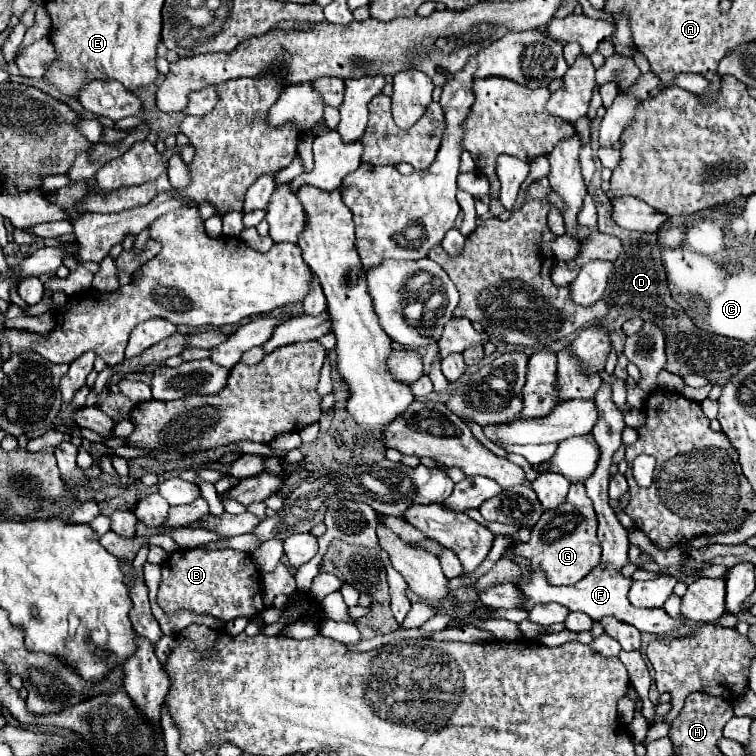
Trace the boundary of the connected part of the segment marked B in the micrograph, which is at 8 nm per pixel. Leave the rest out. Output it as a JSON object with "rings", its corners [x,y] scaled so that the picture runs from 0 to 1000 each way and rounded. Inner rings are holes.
{"rings":[[[254,725],[233,728],[214,743],[214,765],[209,778],[209,802],[220,810],[251,807],[259,812],[272,812],[286,820],[304,823],[315,815],[341,815],[349,807],[344,786],[344,757],[333,743],[331,733],[317,728],[291,725]]]}

